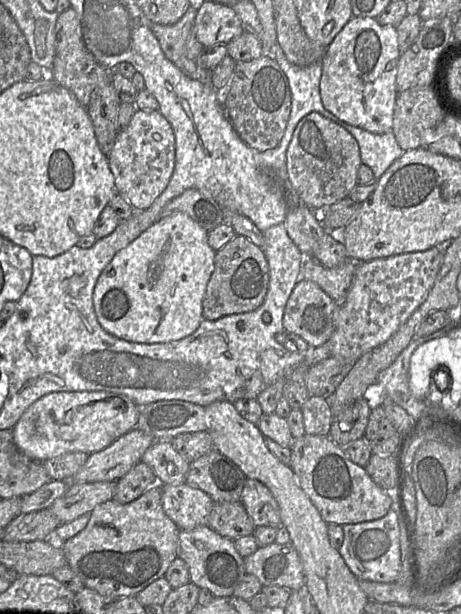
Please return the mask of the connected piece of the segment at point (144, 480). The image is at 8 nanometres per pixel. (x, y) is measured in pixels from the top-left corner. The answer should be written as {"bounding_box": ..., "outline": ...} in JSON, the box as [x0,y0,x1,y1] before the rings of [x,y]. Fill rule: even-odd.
{"bounding_box":[113,461,156,503],"outline":[[[139,461],[115,481],[113,499],[120,503],[131,502],[156,483],[156,476],[150,466]]]}

